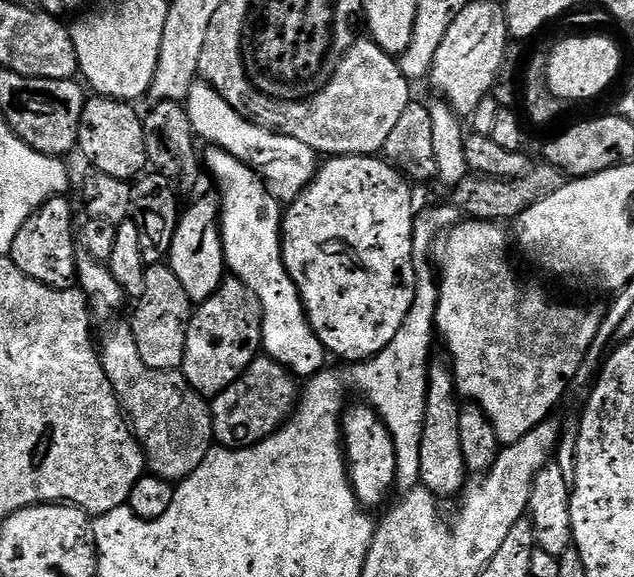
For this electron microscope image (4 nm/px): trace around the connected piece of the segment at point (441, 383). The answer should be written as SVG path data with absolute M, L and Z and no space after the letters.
M430 365L425 387L425 419L419 444L419 476L420 485L438 500L456 499L467 482L467 471L462 453L459 452L458 428L459 402L455 397L455 383L450 367Z

